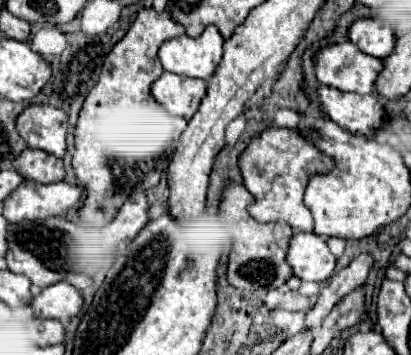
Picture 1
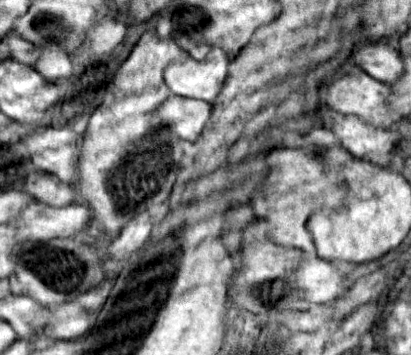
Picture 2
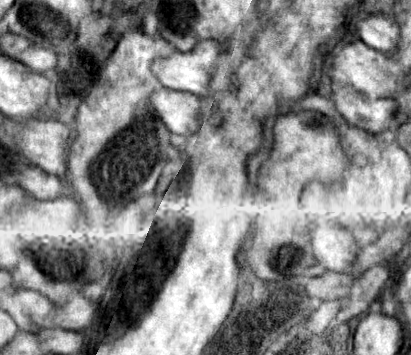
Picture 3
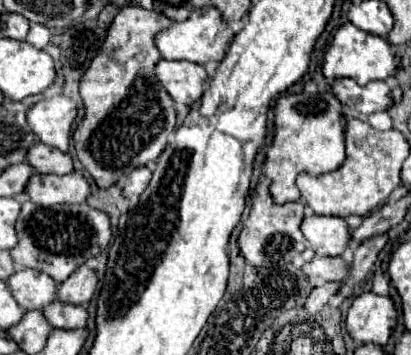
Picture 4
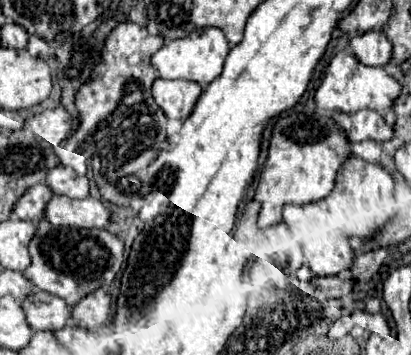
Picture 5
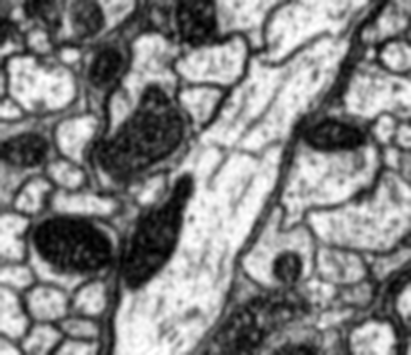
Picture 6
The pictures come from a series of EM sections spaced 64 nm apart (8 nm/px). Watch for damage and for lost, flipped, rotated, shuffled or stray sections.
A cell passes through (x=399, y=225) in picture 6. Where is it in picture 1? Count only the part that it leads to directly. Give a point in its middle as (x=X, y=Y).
(x=370, y=188)

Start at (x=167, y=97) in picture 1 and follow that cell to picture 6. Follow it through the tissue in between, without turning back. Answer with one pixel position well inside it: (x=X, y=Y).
(x=203, y=103)

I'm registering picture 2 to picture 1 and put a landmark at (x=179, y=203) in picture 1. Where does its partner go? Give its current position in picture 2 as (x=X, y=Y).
(x=182, y=224)

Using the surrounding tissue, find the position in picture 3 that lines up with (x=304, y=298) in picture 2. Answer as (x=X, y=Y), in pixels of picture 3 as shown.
(x=312, y=263)

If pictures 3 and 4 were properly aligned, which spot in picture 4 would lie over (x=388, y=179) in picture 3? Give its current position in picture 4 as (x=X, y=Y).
(x=384, y=158)

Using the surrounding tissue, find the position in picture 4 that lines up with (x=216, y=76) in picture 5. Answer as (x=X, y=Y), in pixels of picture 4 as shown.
(x=224, y=57)

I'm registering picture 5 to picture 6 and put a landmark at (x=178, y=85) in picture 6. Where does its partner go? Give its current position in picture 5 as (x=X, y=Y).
(x=157, y=81)

